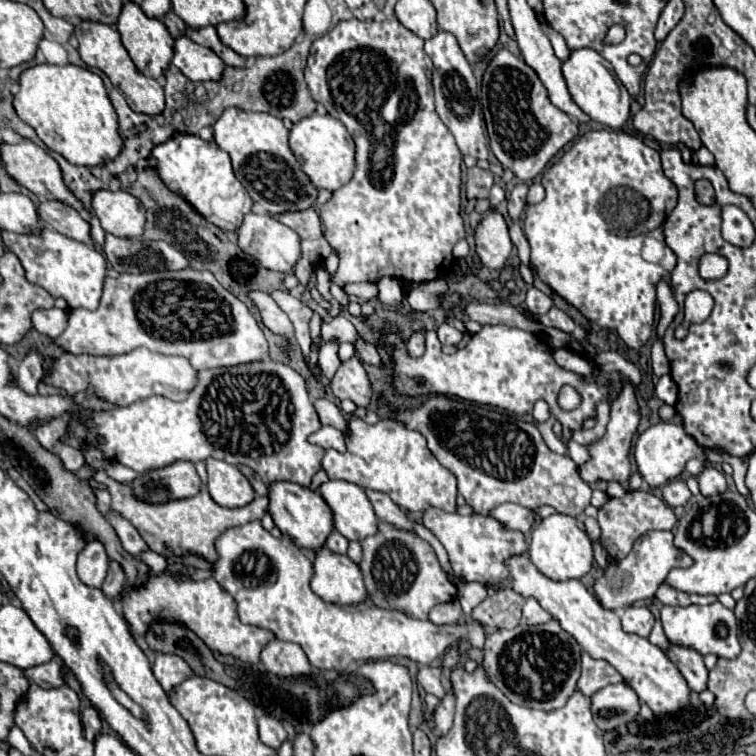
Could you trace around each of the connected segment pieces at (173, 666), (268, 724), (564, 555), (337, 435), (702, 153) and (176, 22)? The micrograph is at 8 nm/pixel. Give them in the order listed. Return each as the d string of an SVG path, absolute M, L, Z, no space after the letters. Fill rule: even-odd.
M157 654L157 660L153 664L153 674L159 680L159 684L163 686L163 690L169 694L175 684L183 682L193 672L189 670L189 666L179 656L173 656L173 654Z
M261 716L257 720L259 724L259 738L263 744L267 744L273 750L279 750L279 746L287 740L287 732L279 720L273 716Z
M551 514L539 520L533 528L531 546L529 546L531 562L551 580L571 580L585 576L593 566L593 546L585 532L585 526L579 518L567 514Z
M321 426L317 432L313 432L309 436L309 442L317 444L317 446L321 446L325 450L333 448L337 452L345 452L345 436L343 436L343 432L339 432L333 426Z
M701 146L697 152L693 152L693 162L701 164L701 166L713 166L715 158L713 158L713 154L705 146Z
M169 10L169 12L163 16L163 22L165 22L165 26L167 26L167 30L169 30L169 34L171 34L173 38L185 34L185 22L183 22L173 10Z

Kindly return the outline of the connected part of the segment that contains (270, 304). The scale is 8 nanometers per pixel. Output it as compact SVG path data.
M251 290L251 292L249 292L249 298L251 298L253 304L259 308L261 320L263 320L263 324L265 324L271 332L275 332L275 334L279 334L279 336L285 336L287 340L295 338L293 326L291 326L287 314L275 304L275 300L273 300L269 294L259 292L259 290Z

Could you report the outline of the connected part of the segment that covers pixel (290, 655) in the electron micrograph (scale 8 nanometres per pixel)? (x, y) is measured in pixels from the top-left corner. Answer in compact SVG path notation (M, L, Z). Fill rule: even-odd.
M277 638L265 644L265 648L261 650L261 664L267 672L285 678L311 674L311 666L305 652L297 644L283 642Z

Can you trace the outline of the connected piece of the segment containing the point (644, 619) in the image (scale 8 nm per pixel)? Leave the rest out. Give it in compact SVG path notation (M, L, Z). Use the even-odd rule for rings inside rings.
M629 606L625 608L623 616L621 616L621 624L623 624L623 630L625 632L631 632L631 634L637 634L637 636L643 636L647 638L651 628L653 628L653 614L649 612L649 608L635 608L635 606Z

